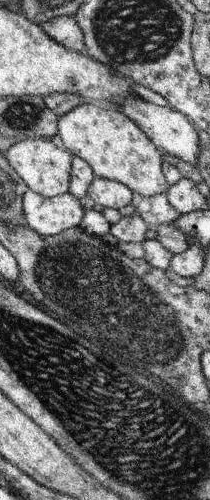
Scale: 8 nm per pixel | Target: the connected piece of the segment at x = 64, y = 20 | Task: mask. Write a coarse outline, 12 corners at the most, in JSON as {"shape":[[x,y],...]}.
{"shape":[[60,16],[42,29],[73,52],[85,52],[84,34],[74,17]]}

